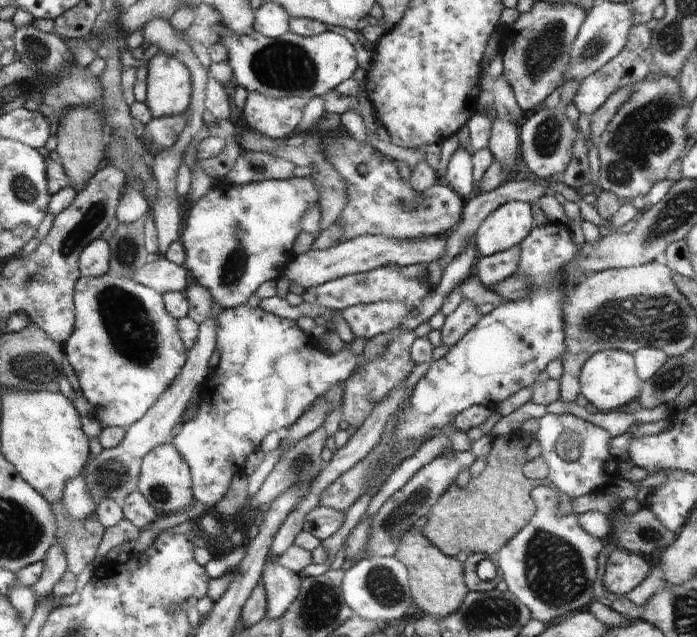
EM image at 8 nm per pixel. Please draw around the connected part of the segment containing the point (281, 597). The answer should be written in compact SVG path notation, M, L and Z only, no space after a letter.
M278 558L268 559L262 570L262 582L268 593L268 615L265 618L278 620L288 610L288 607L299 591L300 577L278 563Z

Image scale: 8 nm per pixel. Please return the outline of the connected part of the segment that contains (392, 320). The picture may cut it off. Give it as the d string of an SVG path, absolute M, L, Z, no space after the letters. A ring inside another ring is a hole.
M377 302L367 305L354 305L340 313L357 338L374 338L384 332L394 331L400 322L410 314L410 308L402 302Z

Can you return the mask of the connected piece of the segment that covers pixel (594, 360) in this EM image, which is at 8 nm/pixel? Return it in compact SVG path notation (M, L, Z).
M605 349L590 356L581 368L581 393L588 399L590 408L595 406L601 415L616 414L617 408L634 401L640 394L637 382L637 366L635 358L618 349Z

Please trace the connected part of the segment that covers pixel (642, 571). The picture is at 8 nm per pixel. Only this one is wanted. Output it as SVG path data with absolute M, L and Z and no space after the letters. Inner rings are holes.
M618 548L607 559L603 585L612 594L625 596L650 574L650 565L644 556L630 554L630 550Z

